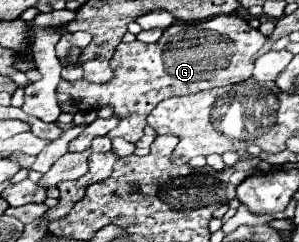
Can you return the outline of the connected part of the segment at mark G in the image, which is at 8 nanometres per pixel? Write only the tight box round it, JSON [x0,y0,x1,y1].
[57,16,267,144]

